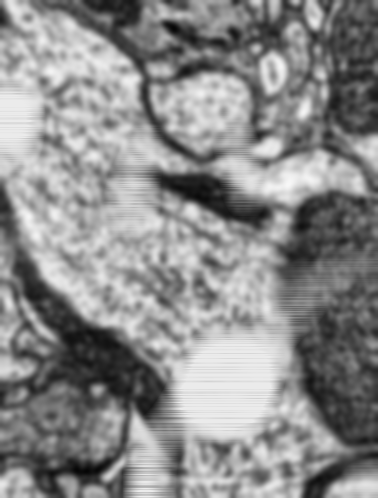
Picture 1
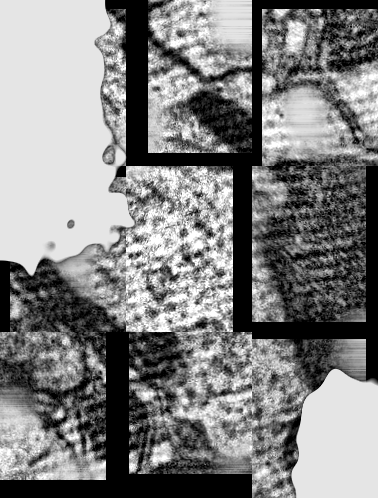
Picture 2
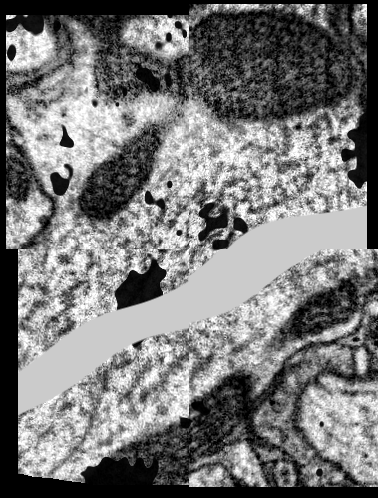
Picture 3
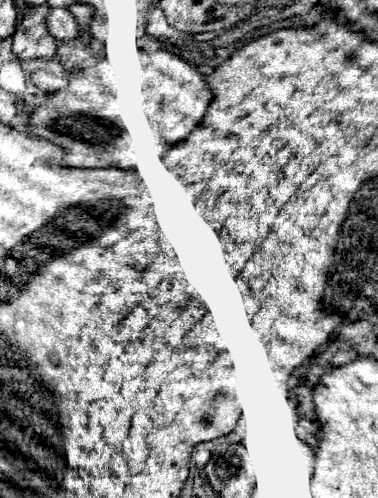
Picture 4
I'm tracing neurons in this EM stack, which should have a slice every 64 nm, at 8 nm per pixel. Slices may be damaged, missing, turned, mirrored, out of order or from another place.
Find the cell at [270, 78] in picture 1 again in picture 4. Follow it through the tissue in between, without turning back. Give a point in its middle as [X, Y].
[61, 25]

